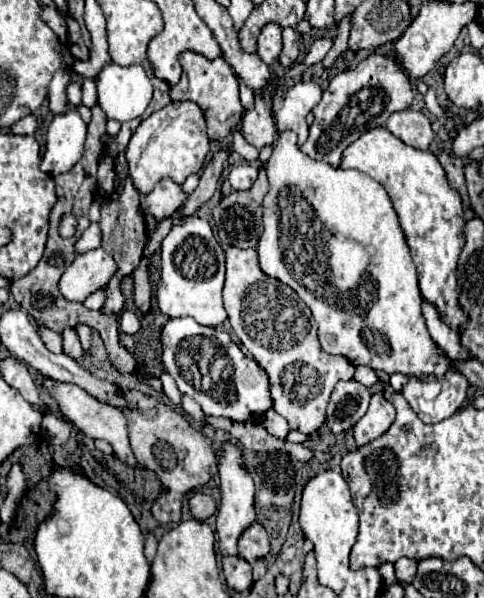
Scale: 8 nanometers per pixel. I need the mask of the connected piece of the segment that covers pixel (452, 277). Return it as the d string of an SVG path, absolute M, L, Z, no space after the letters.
M372 128L344 150L340 168L360 170L386 188L416 262L424 302L432 302L444 324L462 334L468 312L462 310L456 294L456 262L464 248L464 204L458 190L448 184L438 158L404 144L386 128Z

